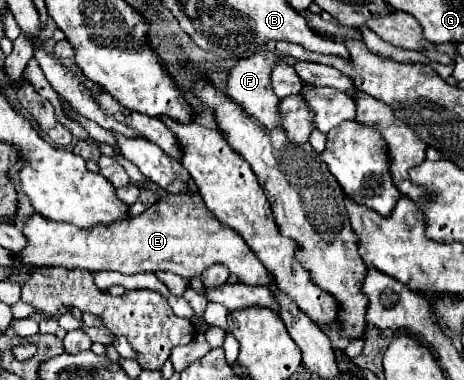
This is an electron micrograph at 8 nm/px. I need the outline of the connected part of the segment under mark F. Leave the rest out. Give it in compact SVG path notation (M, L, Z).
M259 53L247 59L239 59L229 71L227 71L227 95L235 99L249 115L253 115L259 123L265 127L279 127L279 113L277 113L277 103L279 97L273 95L271 89L271 71L275 63L281 63L283 55L273 55L273 53Z

